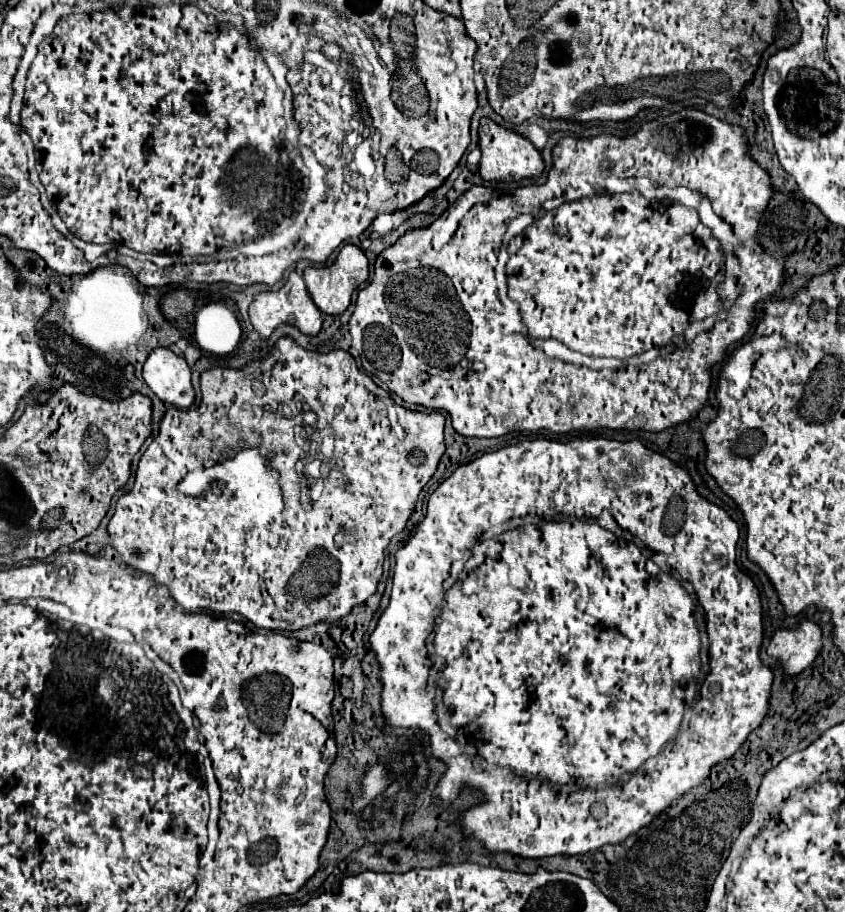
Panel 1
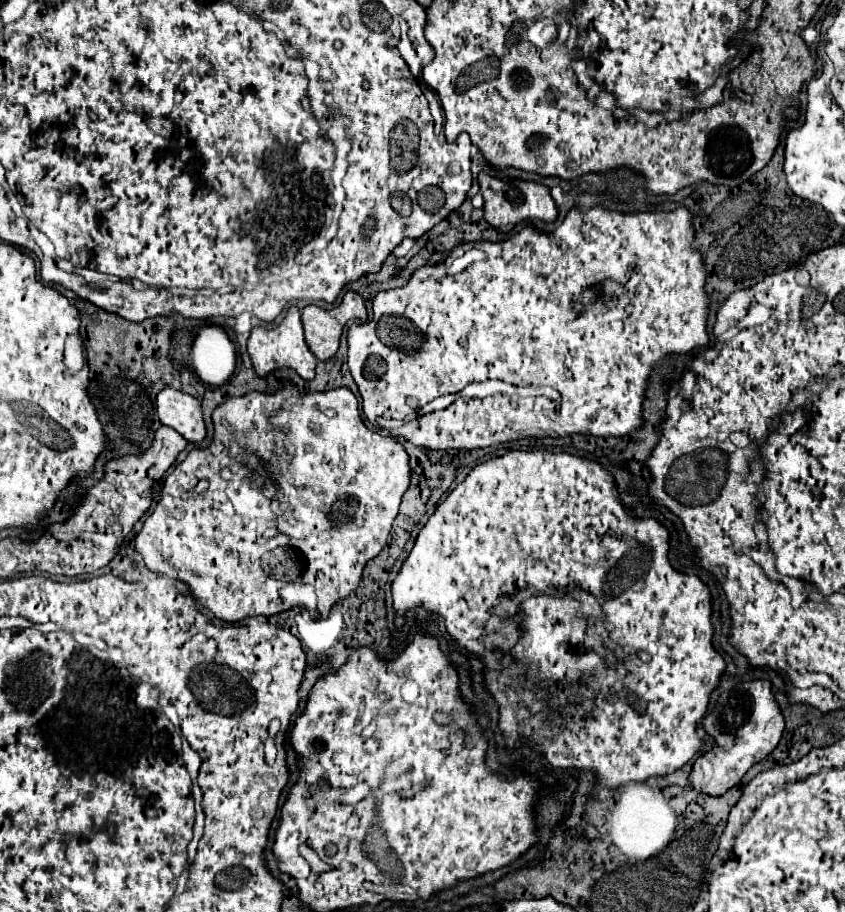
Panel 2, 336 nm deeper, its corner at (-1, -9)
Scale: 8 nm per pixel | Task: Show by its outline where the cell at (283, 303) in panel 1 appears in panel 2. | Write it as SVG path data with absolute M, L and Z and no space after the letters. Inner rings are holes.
M290 307L284 321L274 327L274 329L264 329L264 327L254 327L250 337L248 337L248 355L252 359L252 367L258 377L266 377L276 369L292 369L296 371L302 379L310 381L314 379L314 367L316 367L316 357L308 349L302 333L302 319L298 307Z

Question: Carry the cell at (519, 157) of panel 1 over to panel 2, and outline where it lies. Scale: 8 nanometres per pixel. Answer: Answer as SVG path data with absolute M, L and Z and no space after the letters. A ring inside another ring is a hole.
M488 173L478 175L480 193L484 197L484 219L496 227L500 233L512 231L522 221L544 221L552 223L558 217L556 203L548 191L548 187L540 183L528 183L528 181L516 181L516 179L496 179Z

